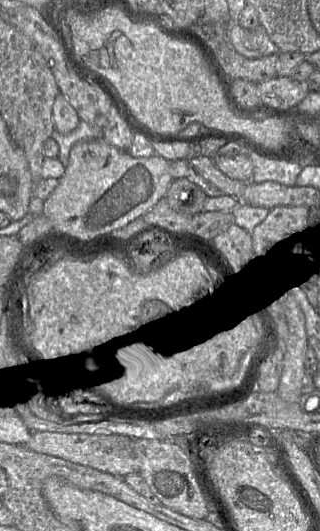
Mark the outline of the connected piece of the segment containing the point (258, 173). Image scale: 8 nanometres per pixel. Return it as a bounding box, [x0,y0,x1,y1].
[249,151,303,186]

